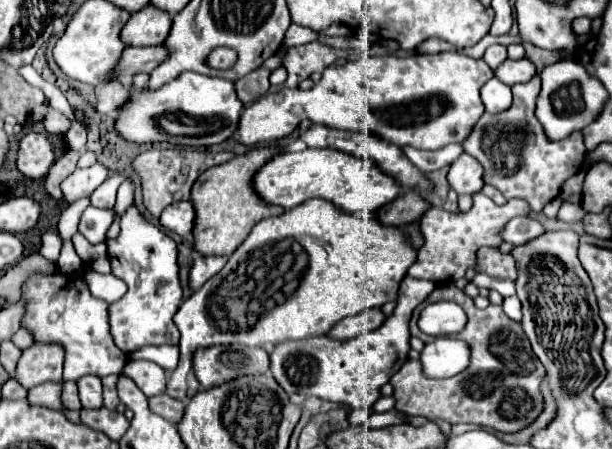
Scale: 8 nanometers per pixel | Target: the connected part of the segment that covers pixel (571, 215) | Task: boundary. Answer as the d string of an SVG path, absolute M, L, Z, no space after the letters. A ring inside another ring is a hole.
M563 203L561 209L559 209L557 219L567 221L567 223L575 223L575 221L581 221L583 215L585 215L585 211L581 209L581 205L575 205L575 203Z

